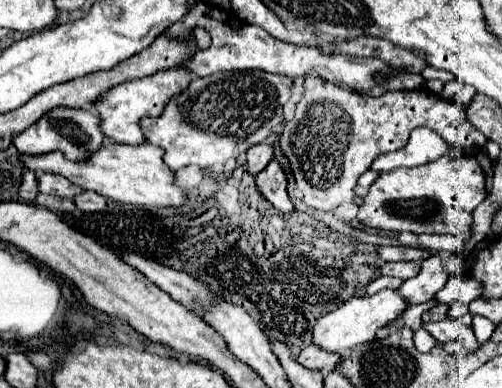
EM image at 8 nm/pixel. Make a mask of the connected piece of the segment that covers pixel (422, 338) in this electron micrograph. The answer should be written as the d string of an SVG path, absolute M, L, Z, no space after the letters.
M419 329L415 335L413 335L413 343L415 343L415 349L421 351L421 353L427 353L433 349L433 345L437 343L425 329Z

